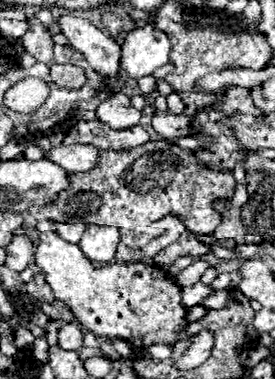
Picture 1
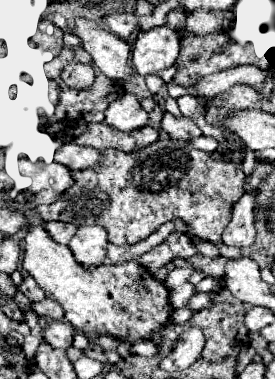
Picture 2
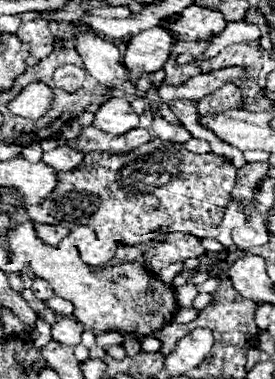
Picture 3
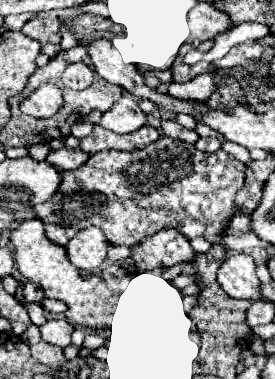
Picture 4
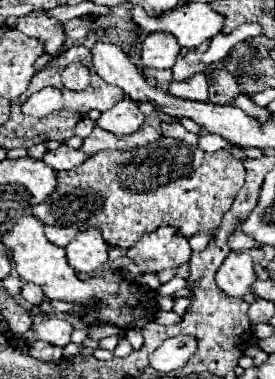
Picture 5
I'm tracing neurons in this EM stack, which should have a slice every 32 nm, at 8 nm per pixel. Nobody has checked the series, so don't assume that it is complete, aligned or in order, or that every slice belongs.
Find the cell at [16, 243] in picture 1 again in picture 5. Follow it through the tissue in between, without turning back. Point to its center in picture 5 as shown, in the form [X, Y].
[0, 267]

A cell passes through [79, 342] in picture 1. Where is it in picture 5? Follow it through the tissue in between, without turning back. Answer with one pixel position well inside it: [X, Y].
[56, 331]

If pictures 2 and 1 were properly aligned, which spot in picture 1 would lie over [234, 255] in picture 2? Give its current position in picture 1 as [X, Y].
[243, 255]

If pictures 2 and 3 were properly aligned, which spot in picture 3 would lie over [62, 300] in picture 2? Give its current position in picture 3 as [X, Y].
[71, 299]

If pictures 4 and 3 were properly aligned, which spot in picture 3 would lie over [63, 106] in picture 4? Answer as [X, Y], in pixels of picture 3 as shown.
[54, 107]

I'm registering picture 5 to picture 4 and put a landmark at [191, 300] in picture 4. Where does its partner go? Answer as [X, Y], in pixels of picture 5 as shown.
[191, 300]

